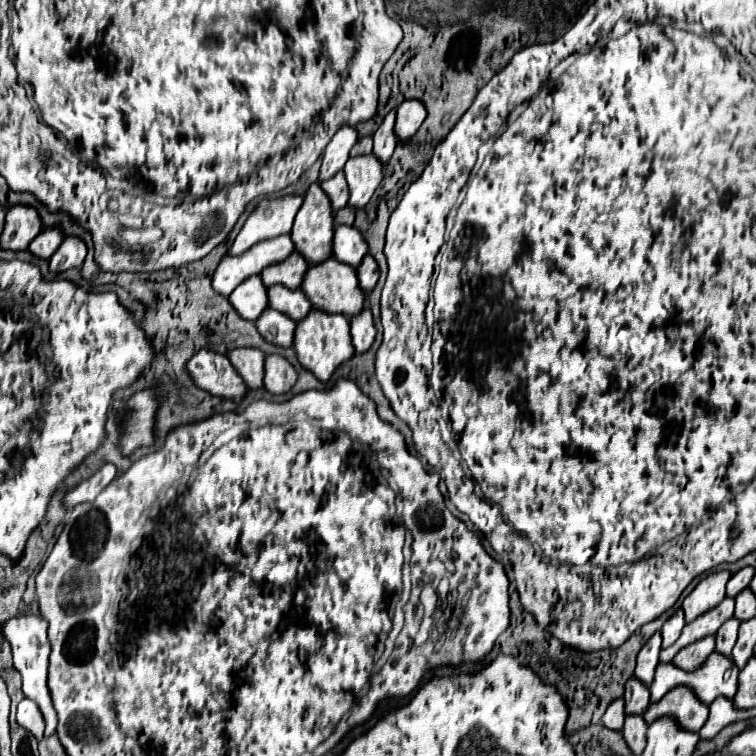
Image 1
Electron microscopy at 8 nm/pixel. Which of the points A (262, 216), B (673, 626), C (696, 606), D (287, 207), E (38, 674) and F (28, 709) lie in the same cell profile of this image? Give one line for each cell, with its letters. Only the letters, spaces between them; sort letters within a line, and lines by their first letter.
A D
B
C
E
F

